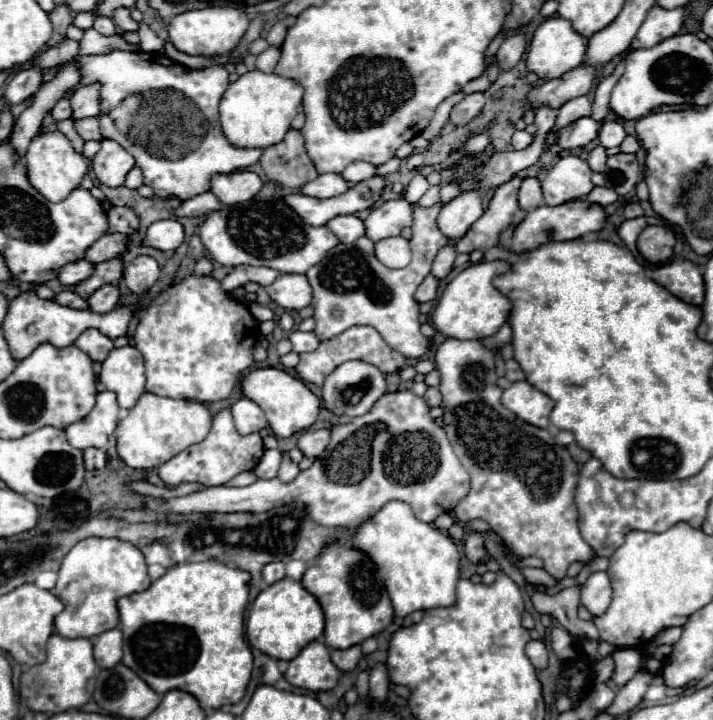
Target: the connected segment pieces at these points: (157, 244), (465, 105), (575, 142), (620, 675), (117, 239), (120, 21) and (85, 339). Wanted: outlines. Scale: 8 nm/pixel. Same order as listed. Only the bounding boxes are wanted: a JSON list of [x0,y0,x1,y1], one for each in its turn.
[[146,220,184,250],[450,94,484,126],[556,116,598,150],[612,648,642,688],[84,234,126,264],[112,8,138,32],[76,328,114,362]]

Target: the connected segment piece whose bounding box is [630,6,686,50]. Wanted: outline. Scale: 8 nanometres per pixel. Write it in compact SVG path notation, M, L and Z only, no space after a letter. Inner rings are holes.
M660 6L650 8L646 20L642 22L642 26L638 28L634 40L632 40L632 50L638 48L652 48L658 42L678 34L682 22L686 18L684 8L674 8L674 10L664 10Z

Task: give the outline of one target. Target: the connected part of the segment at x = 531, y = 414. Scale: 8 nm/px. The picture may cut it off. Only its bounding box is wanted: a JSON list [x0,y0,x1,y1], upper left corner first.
[502,382,554,428]

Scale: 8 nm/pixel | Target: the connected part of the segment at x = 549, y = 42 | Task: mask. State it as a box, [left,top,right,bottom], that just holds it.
[526,16,586,80]

